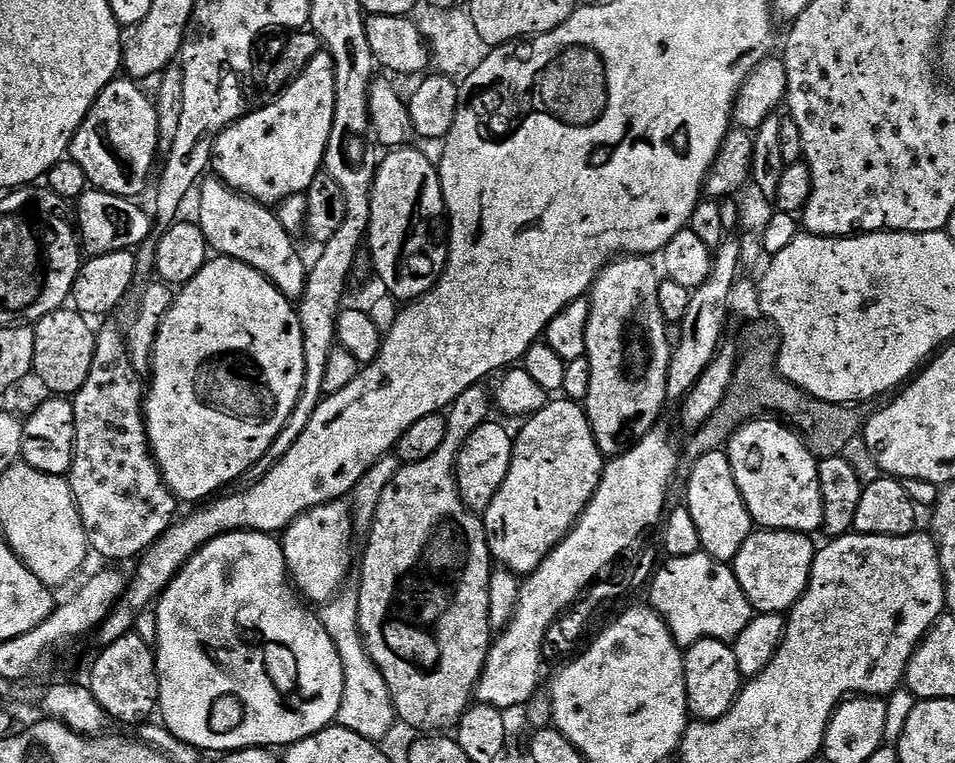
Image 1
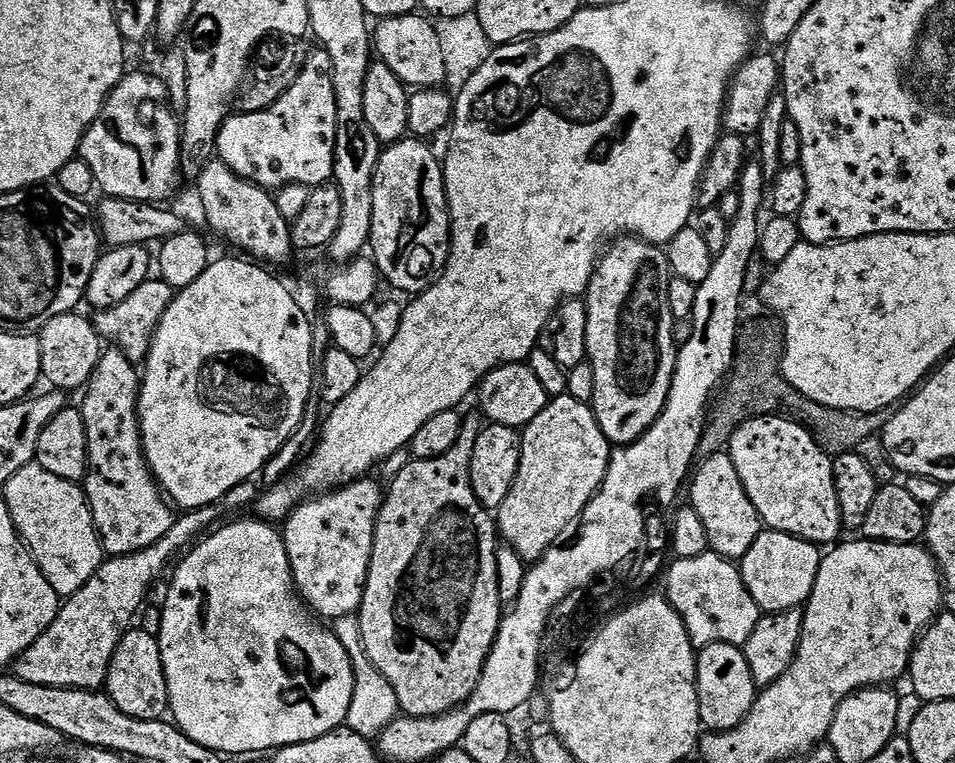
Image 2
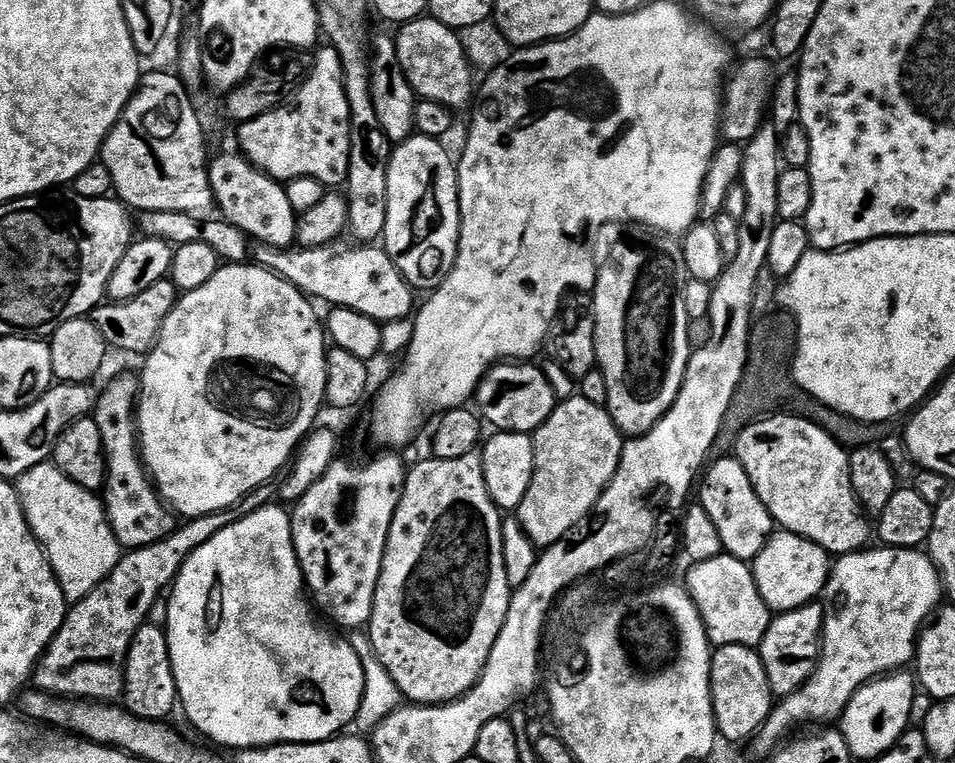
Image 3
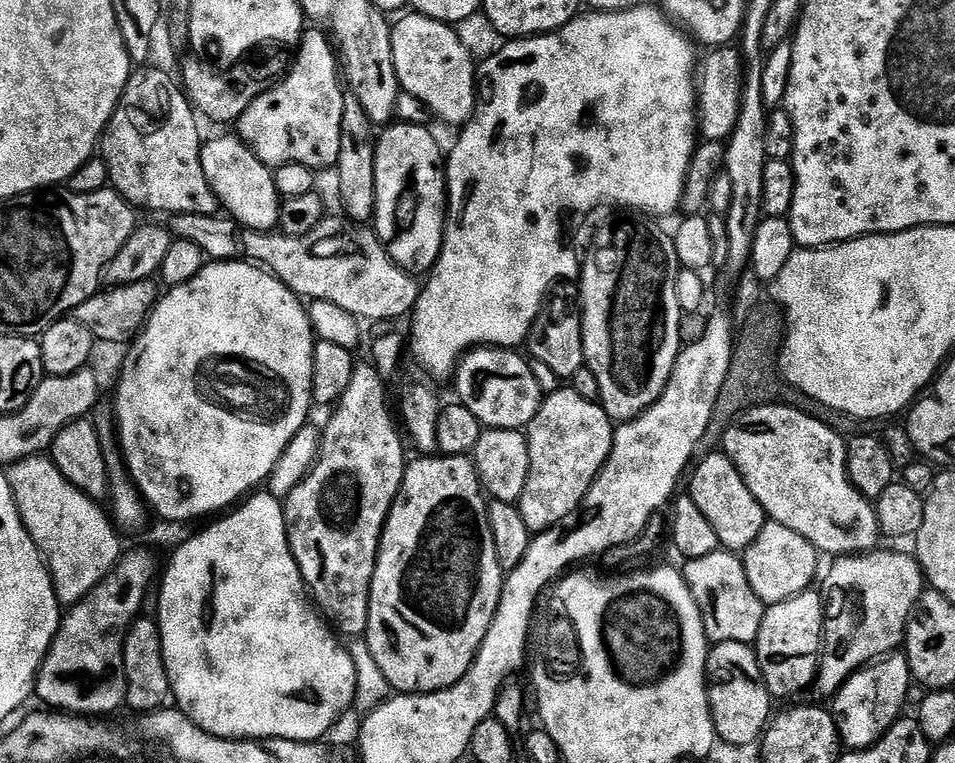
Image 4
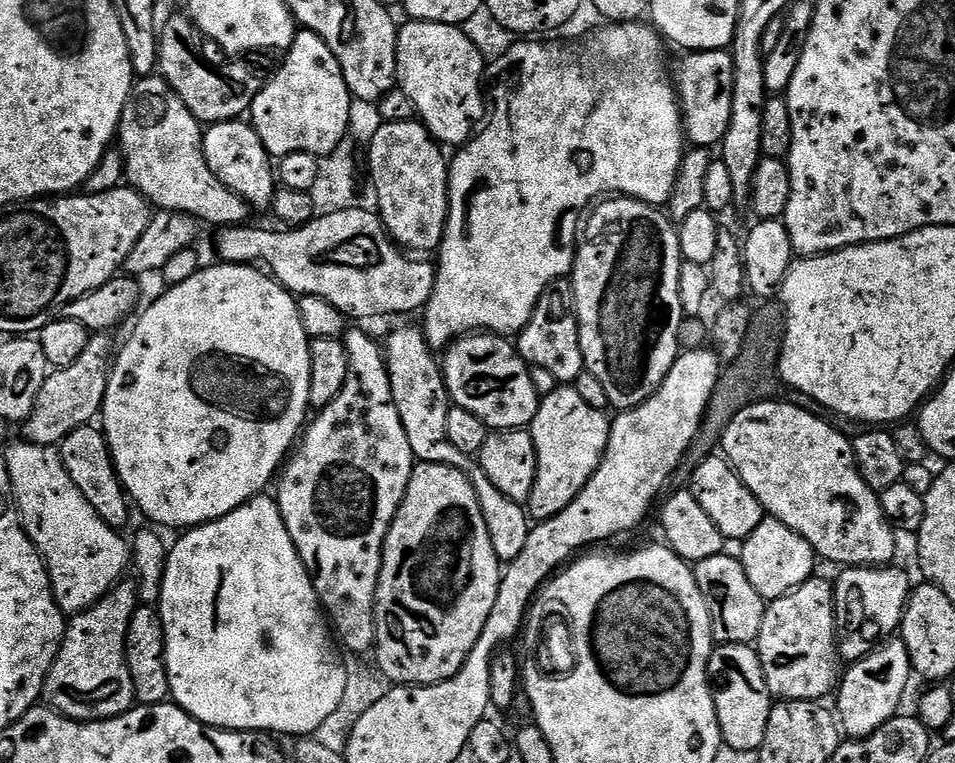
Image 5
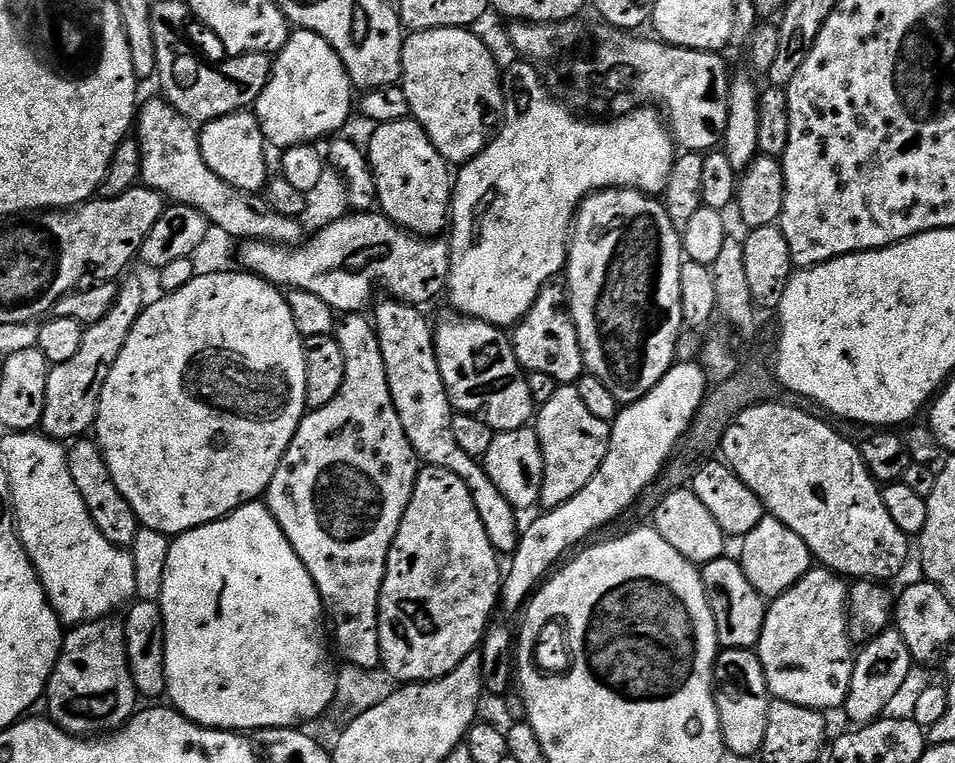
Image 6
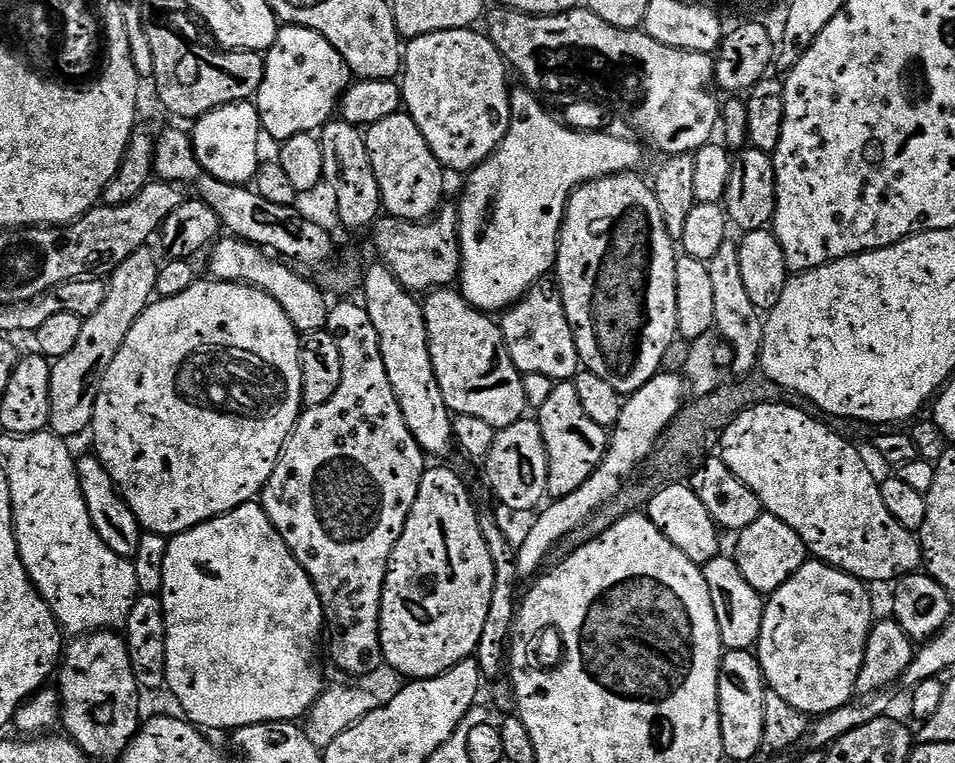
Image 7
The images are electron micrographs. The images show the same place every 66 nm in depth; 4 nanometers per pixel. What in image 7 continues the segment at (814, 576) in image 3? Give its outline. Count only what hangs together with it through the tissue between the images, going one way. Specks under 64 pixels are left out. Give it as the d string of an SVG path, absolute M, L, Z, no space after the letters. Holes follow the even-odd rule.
M760 515L753 524L743 528L735 540L734 559L738 570L742 570L742 578L762 594L777 592L806 562L802 538L776 516Z

